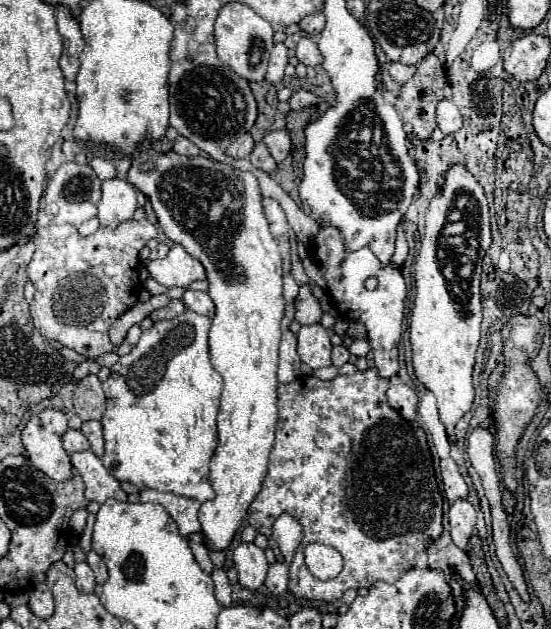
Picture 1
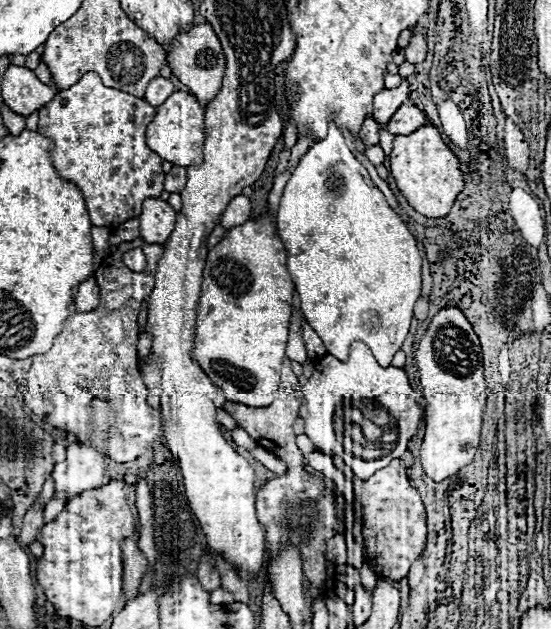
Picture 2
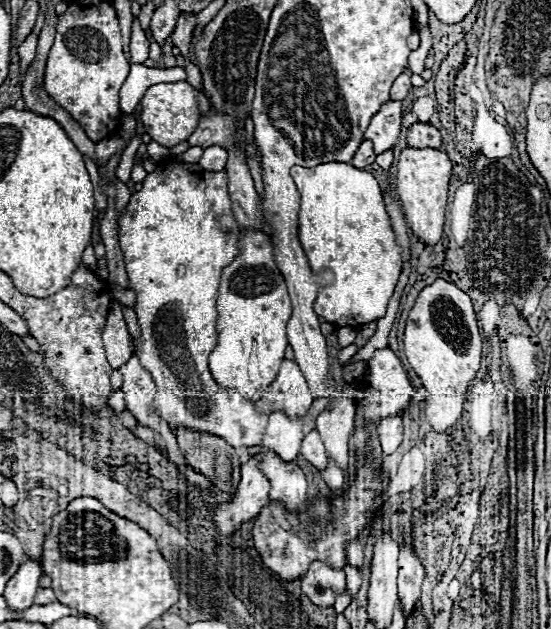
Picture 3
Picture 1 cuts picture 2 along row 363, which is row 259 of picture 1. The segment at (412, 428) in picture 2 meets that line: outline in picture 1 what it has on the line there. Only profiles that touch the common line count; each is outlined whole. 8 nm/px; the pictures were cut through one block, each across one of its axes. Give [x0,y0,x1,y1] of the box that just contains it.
[312,228,406,380]

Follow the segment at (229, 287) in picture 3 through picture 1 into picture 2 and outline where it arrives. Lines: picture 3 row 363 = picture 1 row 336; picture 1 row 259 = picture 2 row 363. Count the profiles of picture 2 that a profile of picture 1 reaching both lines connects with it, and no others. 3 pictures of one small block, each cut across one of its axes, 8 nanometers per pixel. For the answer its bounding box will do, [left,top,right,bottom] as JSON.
[192,216,294,408]

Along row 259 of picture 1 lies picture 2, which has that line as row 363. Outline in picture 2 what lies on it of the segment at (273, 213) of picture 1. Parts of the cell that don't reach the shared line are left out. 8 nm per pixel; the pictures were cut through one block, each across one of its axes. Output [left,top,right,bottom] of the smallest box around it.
[224,358,302,468]

